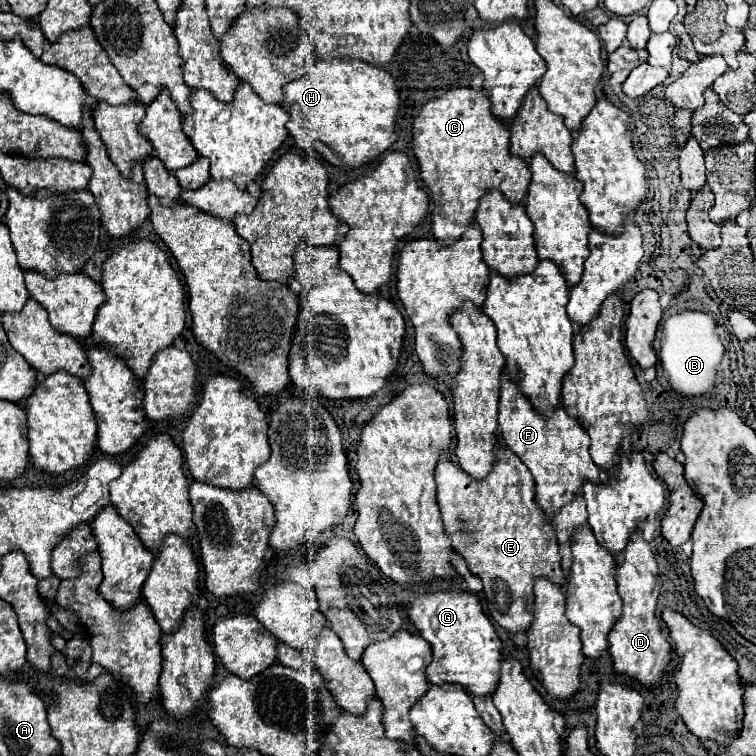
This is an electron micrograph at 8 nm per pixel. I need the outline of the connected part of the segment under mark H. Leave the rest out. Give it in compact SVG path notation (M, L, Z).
M319 59L311 71L291 83L285 83L283 87L283 105L289 107L289 133L295 139L297 145L305 147L305 141L311 143L311 147L329 163L349 169L349 167L361 167L363 163L369 163L377 159L383 151L387 151L395 135L395 115L399 111L399 95L397 87L393 83L393 77L385 69L371 67L363 63L361 59L333 59L323 61Z

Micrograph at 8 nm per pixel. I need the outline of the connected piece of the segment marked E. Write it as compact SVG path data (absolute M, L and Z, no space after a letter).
M501 441L493 445L495 463L487 477L475 479L467 475L457 463L451 461L451 451L445 451L437 463L437 503L441 507L443 527L453 545L453 549L467 561L471 573L481 577L487 609L491 617L509 633L527 631L533 621L533 581L537 575L555 581L557 585L565 583L565 573L561 569L559 543L553 531L553 525L543 519L539 503L535 503L535 481L531 471L519 463L517 455L511 453Z

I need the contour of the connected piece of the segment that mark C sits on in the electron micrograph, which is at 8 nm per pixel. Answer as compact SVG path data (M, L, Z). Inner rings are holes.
M457 85L447 89L441 97L427 101L417 119L413 121L413 151L419 161L419 171L423 183L431 191L431 221L433 237L439 243L451 243L461 237L467 223L473 221L477 201L487 189L499 189L511 201L523 201L527 185L531 181L531 171L521 157L509 151L509 127L505 121L497 119L491 111L491 101L485 89L473 89L467 85Z

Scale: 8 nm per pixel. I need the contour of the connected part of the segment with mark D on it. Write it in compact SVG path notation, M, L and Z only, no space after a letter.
M633 531L631 539L627 541L627 547L619 555L619 565L615 569L615 581L619 587L619 595L623 599L623 611L609 633L609 653L613 657L617 673L635 677L647 687L657 685L659 675L665 671L669 663L669 651L671 651L671 645L665 639L661 623L655 615L659 597L659 591L655 591L657 575L659 569L649 543L641 537L641 531Z

